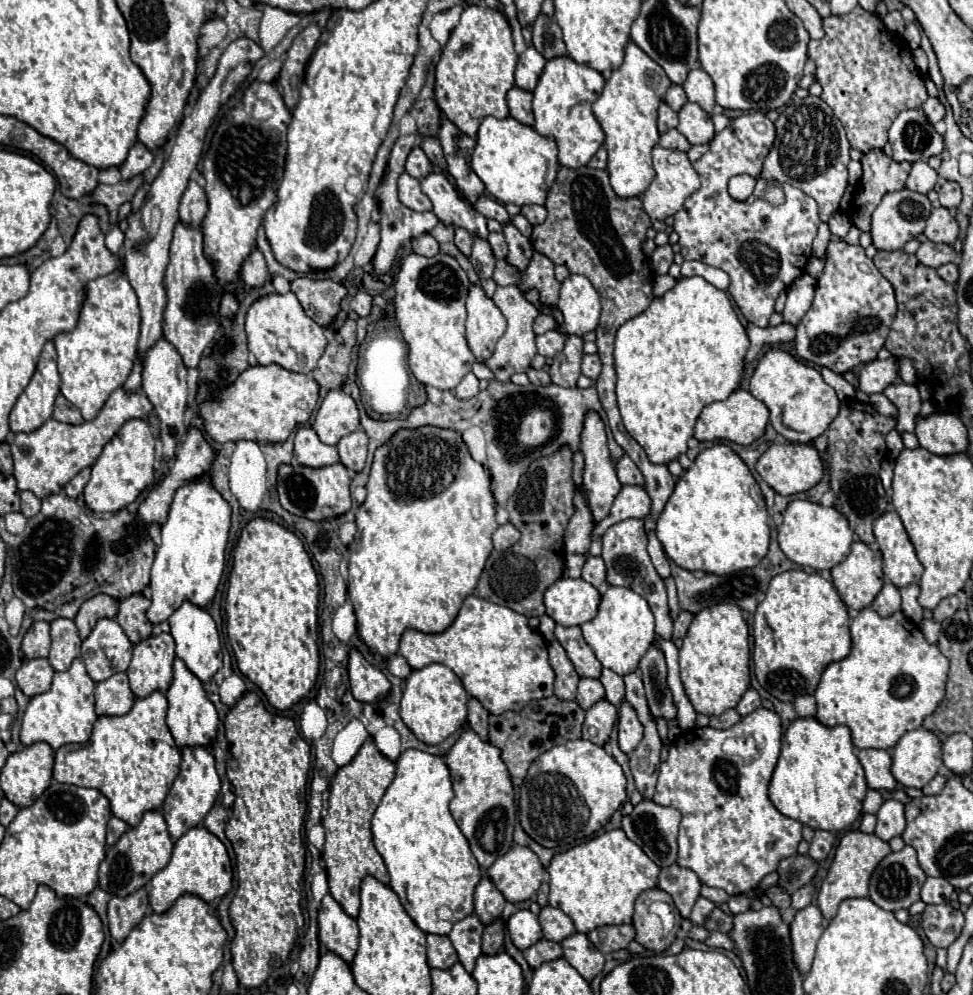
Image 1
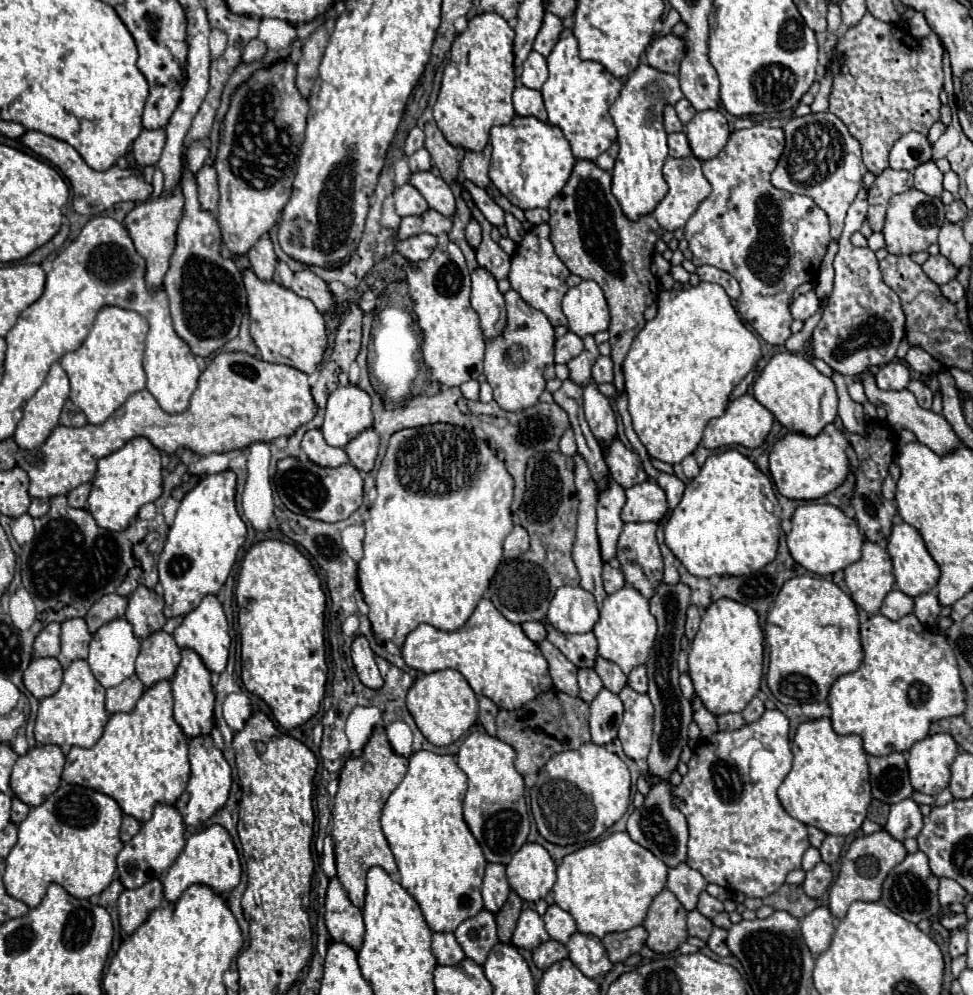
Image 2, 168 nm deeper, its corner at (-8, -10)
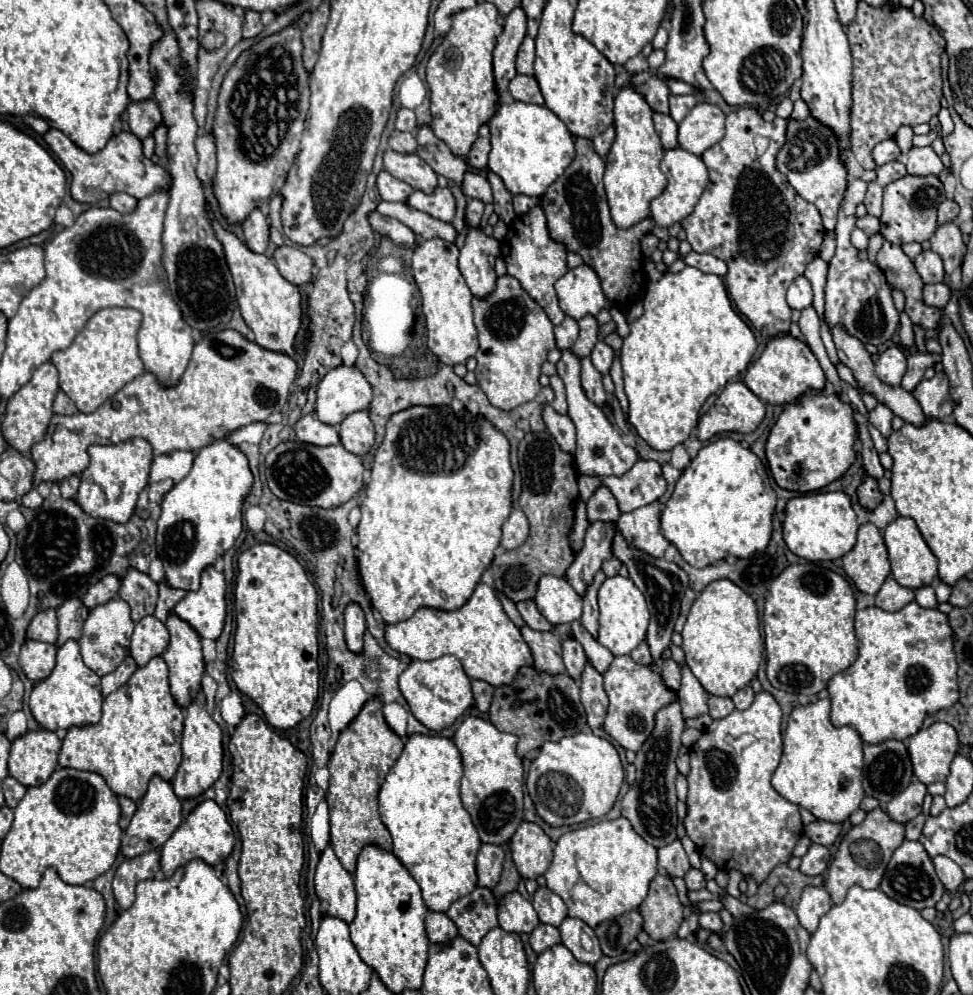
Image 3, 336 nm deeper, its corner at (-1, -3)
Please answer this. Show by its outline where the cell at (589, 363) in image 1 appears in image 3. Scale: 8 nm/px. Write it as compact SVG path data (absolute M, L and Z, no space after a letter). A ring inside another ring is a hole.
M597 341L595 349L591 351L591 363L599 373L609 373L609 367L613 363L613 349L607 347L603 341Z

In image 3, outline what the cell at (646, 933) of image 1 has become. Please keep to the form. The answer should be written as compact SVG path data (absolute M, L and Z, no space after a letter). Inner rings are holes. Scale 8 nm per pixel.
M657 875L651 885L645 901L639 907L643 917L643 931L655 939L665 941L675 937L679 925L685 919L685 907L679 903L675 885L669 877Z

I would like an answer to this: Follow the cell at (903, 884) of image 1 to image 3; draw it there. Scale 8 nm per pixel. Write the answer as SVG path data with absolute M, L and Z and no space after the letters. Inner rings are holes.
M905 841L891 857L887 869L885 869L885 875L883 875L883 881L879 885L879 889L891 897L893 901L901 903L901 905L907 905L907 907L913 907L917 911L925 909L925 907L935 907L935 903L941 899L941 895L945 893L943 889L943 883L939 881L939 877L935 875L935 869L933 869L933 861L929 859L925 847L919 843L919 841Z

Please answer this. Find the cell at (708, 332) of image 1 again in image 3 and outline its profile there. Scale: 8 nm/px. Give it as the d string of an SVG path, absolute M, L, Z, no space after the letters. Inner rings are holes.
M695 267L681 273L665 273L659 281L649 283L643 293L645 313L631 323L629 335L623 339L621 365L625 377L625 395L629 399L629 423L639 437L657 451L669 451L681 445L697 427L699 409L709 395L721 391L733 377L747 369L755 355L757 341L747 323L733 311L721 277L705 275Z

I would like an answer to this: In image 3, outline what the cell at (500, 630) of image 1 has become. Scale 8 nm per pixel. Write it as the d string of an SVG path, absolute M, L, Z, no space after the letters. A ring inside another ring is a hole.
M479 583L469 601L457 611L423 607L407 621L387 625L385 639L391 649L417 661L431 661L449 653L461 661L469 679L481 679L493 687L511 685L521 667L533 667L533 655L521 631L505 615L495 591L485 583Z

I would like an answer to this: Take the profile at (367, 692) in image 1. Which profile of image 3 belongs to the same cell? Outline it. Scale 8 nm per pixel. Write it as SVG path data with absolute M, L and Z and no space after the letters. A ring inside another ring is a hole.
M351 603L345 609L345 643L353 653L363 653L363 633L365 633L365 617L359 605Z

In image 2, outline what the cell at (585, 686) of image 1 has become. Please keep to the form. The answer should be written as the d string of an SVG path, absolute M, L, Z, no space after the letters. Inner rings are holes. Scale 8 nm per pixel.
M578 670L578 686L580 698L584 702L592 702L594 696L602 690L602 680L594 670Z

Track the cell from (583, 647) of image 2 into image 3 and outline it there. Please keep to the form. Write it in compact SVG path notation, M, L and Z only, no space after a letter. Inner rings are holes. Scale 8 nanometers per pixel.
M517 603L517 609L521 613L521 617L525 619L525 623L535 629L535 631L553 631L553 625L539 613L537 605L531 603Z

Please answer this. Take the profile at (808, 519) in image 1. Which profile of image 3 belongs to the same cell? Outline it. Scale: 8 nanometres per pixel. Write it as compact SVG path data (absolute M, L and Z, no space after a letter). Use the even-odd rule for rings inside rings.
M837 491L837 493L809 493L801 497L793 497L785 509L783 521L783 539L791 553L803 557L807 561L835 561L841 559L847 551L855 545L859 523L855 511L851 509L851 499Z

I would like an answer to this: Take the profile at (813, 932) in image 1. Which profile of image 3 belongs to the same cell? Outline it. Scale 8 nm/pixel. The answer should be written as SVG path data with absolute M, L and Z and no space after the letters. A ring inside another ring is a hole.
M807 887L801 895L801 901L795 909L799 923L809 931L815 933L819 927L819 919L831 909L831 897L823 887Z

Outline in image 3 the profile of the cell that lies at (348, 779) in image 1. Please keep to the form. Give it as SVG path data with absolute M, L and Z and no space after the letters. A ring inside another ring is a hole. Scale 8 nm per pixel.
M379 699L367 701L361 709L361 713L353 719L353 723L341 731L337 747L329 759L329 793L327 793L327 803L329 803L329 817L331 817L331 847L341 861L341 865L349 871L355 873L355 861L365 845L377 845L383 851L391 851L391 835L387 827L379 819L377 811L377 793L389 773L389 769L395 765L399 755L403 753L403 741L389 729L389 725L383 719L383 703Z

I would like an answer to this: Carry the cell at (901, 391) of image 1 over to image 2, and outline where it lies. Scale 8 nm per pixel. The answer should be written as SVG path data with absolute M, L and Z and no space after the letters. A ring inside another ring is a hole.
M912 380L912 382L908 384L908 388L914 392L914 396L916 396L916 400L918 400L918 404L920 404L922 408L932 408L932 390L928 388L926 382L922 382L922 380Z

